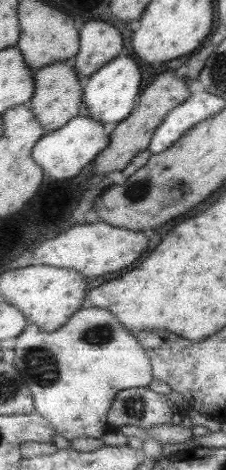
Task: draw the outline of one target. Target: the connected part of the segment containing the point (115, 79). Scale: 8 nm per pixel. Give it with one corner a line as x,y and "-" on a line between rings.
119,56
99,68
83,83
83,96
87,114
92,119
99,119
109,131
112,131
122,120
133,112
141,94
141,64
133,56

